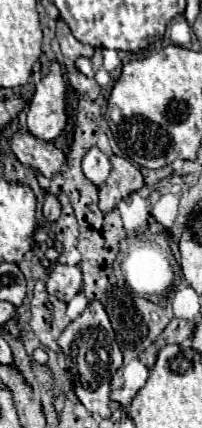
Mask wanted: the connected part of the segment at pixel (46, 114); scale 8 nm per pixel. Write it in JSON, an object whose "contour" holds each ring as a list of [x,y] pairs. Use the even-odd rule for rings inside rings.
{"contour":[[[52,63],[48,77],[36,85],[36,93],[28,107],[28,131],[44,141],[56,139],[66,127],[66,87],[62,79],[62,67]]]}

